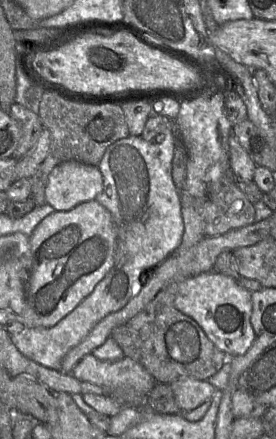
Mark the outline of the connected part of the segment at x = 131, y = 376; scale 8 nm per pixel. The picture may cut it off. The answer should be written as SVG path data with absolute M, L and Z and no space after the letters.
M87 354L71 374L80 381L99 385L108 391L133 390L140 395L148 395L157 384L141 364L126 356L120 360L99 360L93 354Z

